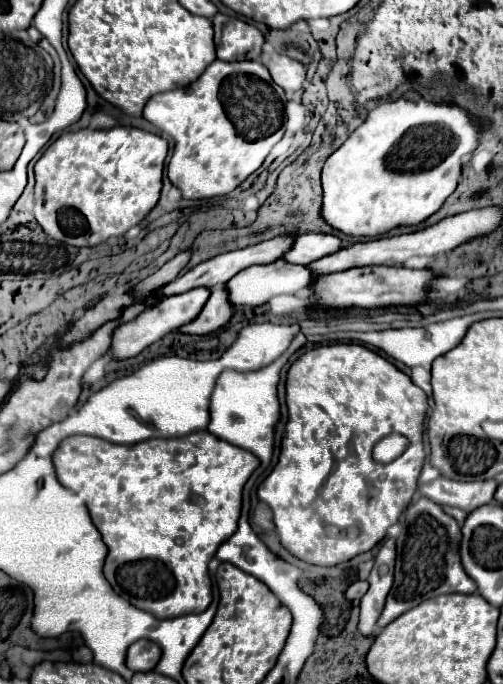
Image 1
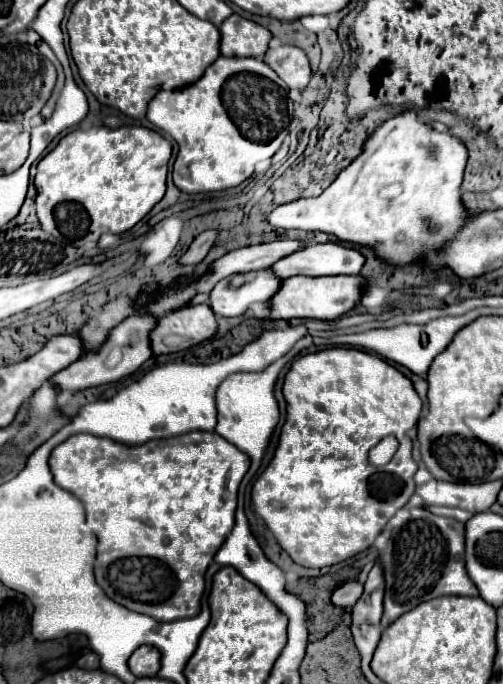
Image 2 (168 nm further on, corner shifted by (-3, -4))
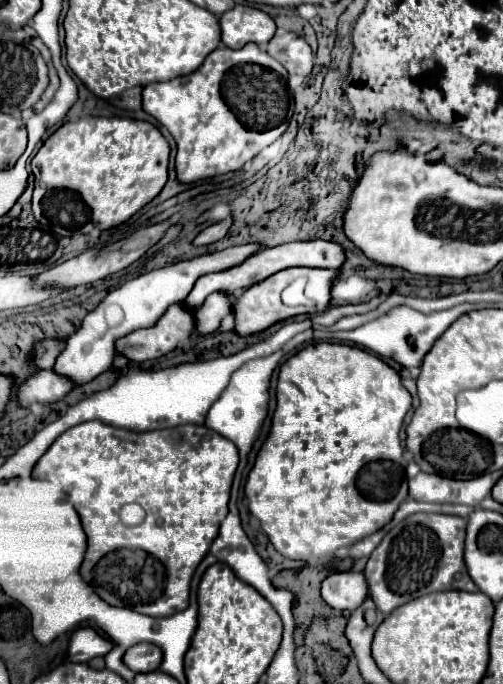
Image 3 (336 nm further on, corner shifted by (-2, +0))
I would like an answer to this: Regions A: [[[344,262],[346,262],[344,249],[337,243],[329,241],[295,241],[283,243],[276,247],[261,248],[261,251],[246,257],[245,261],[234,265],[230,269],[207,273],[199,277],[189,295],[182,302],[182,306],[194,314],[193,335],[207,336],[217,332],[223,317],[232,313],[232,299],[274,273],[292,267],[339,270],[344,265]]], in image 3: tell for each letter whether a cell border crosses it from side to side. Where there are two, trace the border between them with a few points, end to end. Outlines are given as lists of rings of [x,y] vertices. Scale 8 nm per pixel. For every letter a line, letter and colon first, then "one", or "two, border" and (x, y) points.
A: two, border (231, 299), (220, 291), (214, 291), (193, 313)

